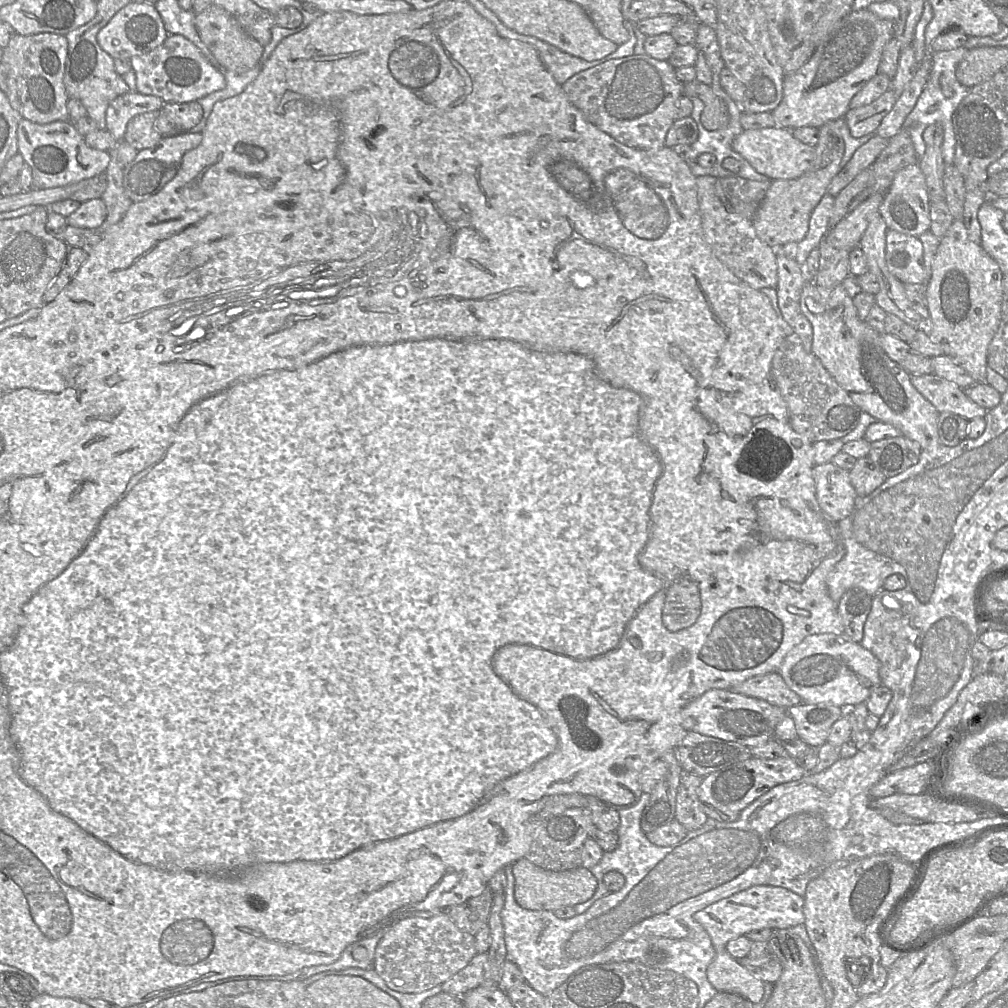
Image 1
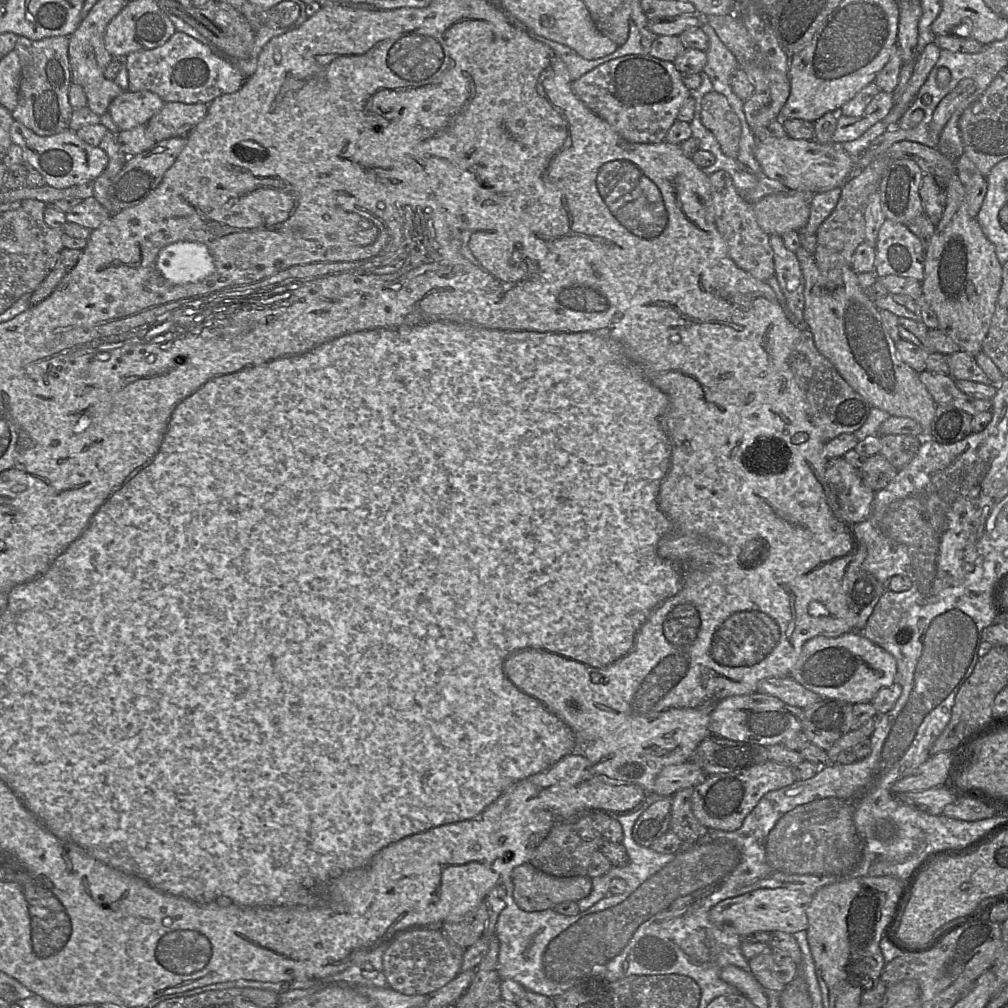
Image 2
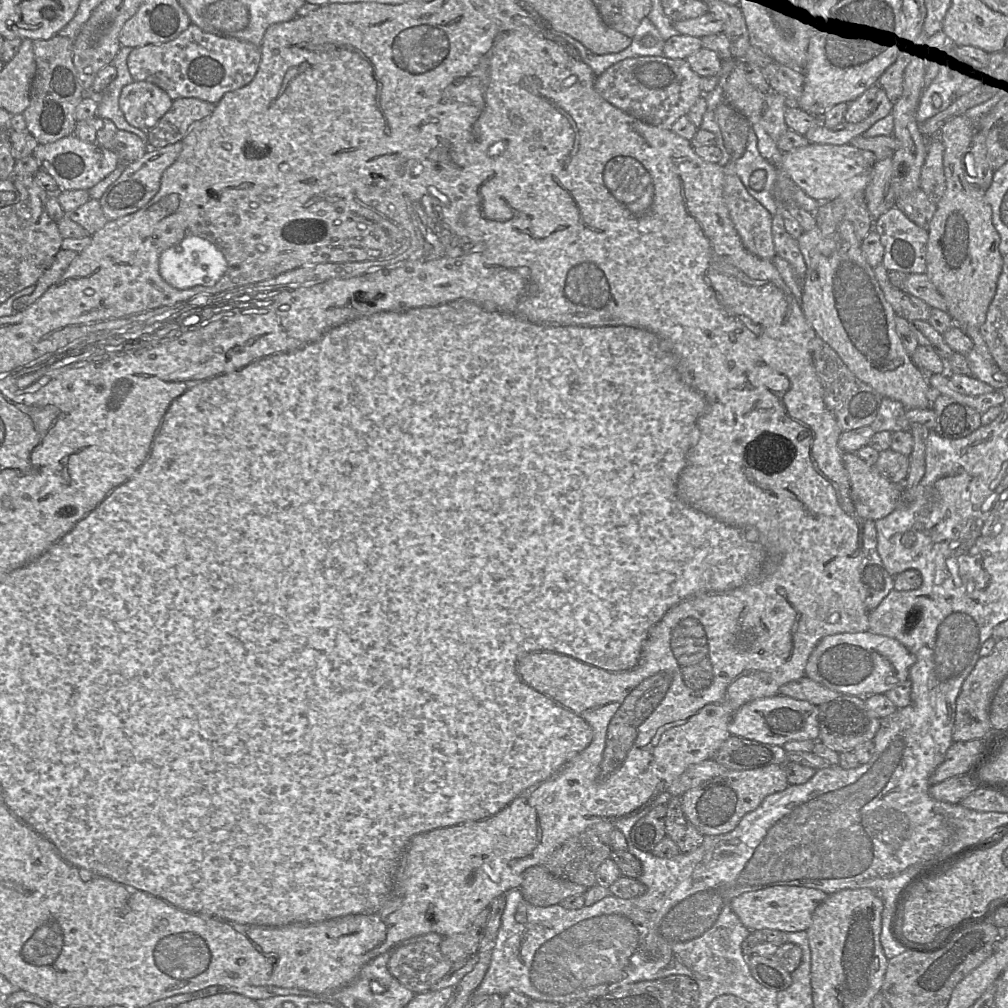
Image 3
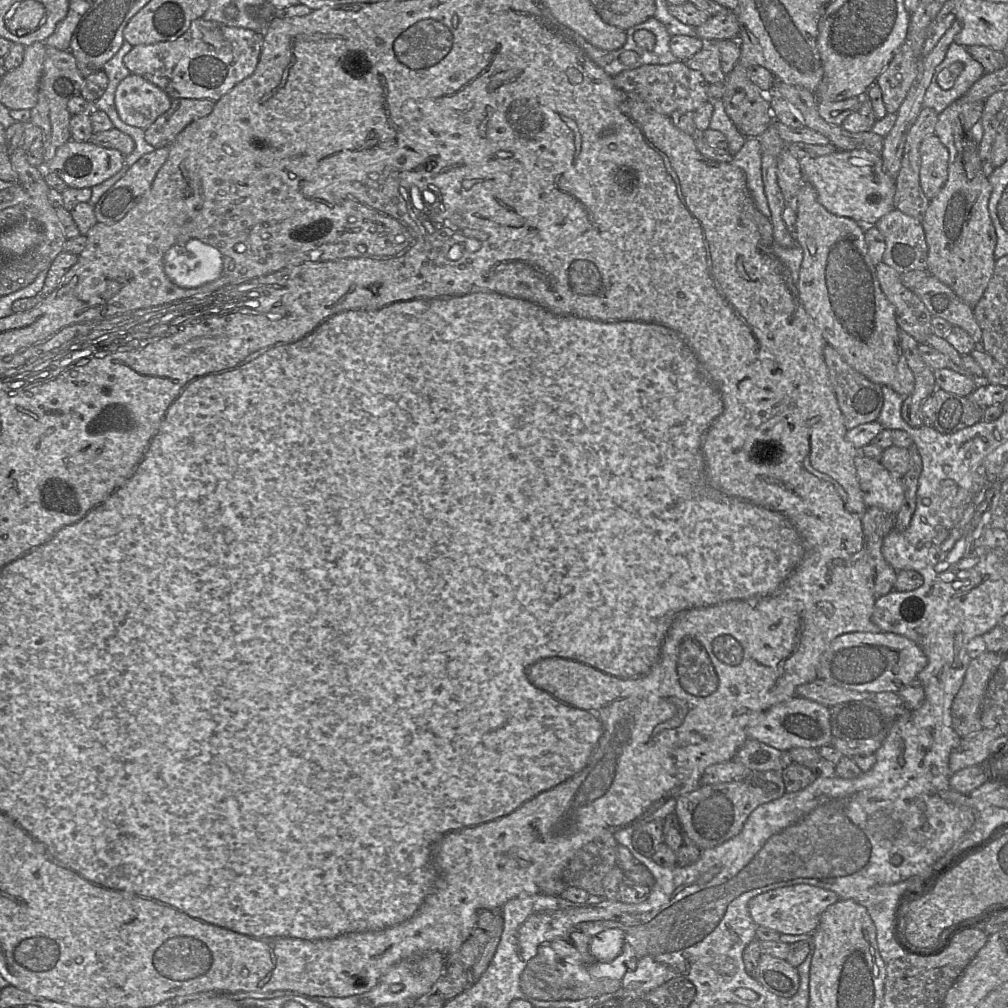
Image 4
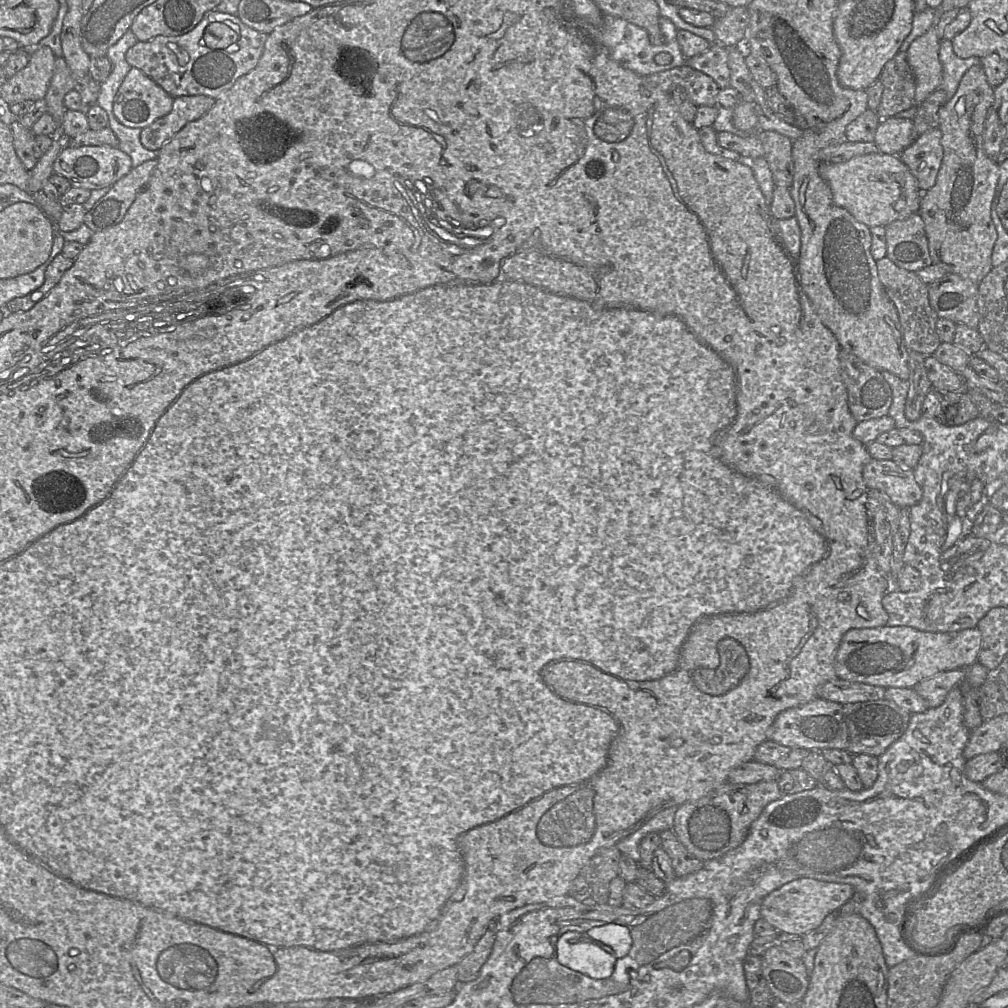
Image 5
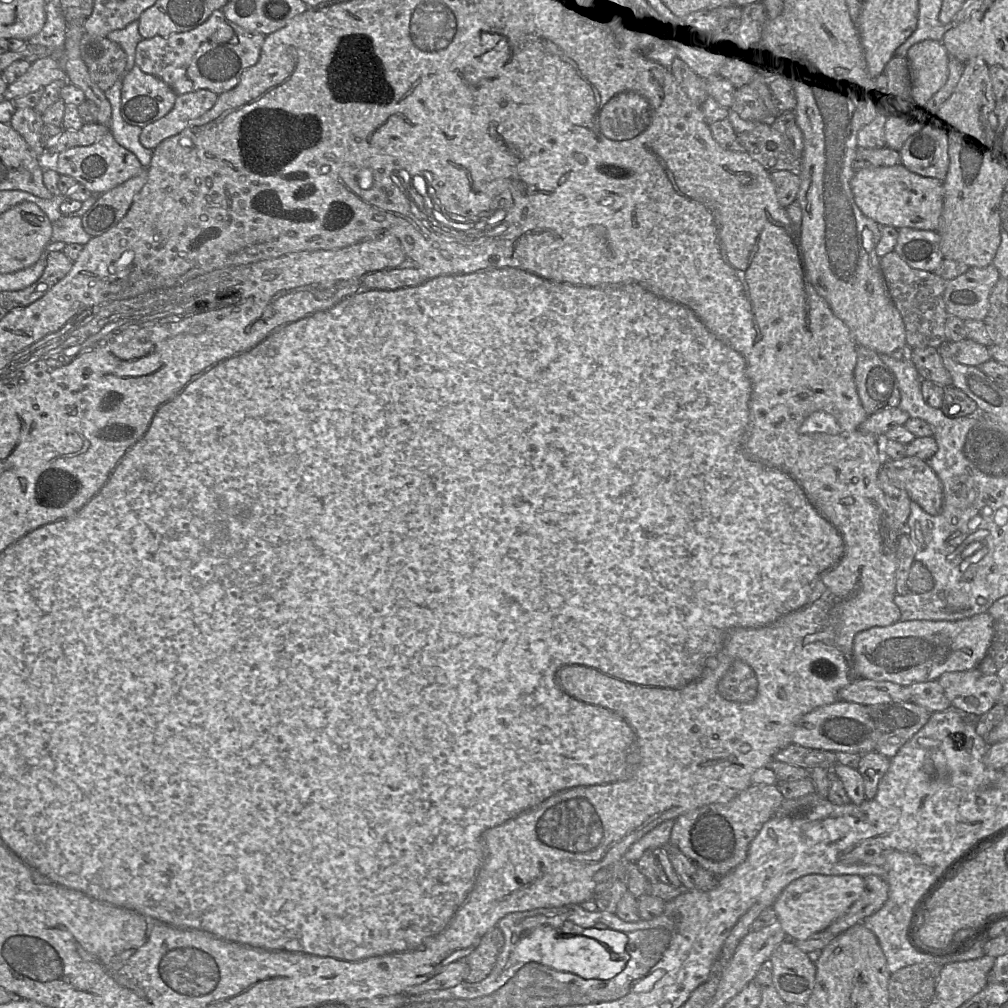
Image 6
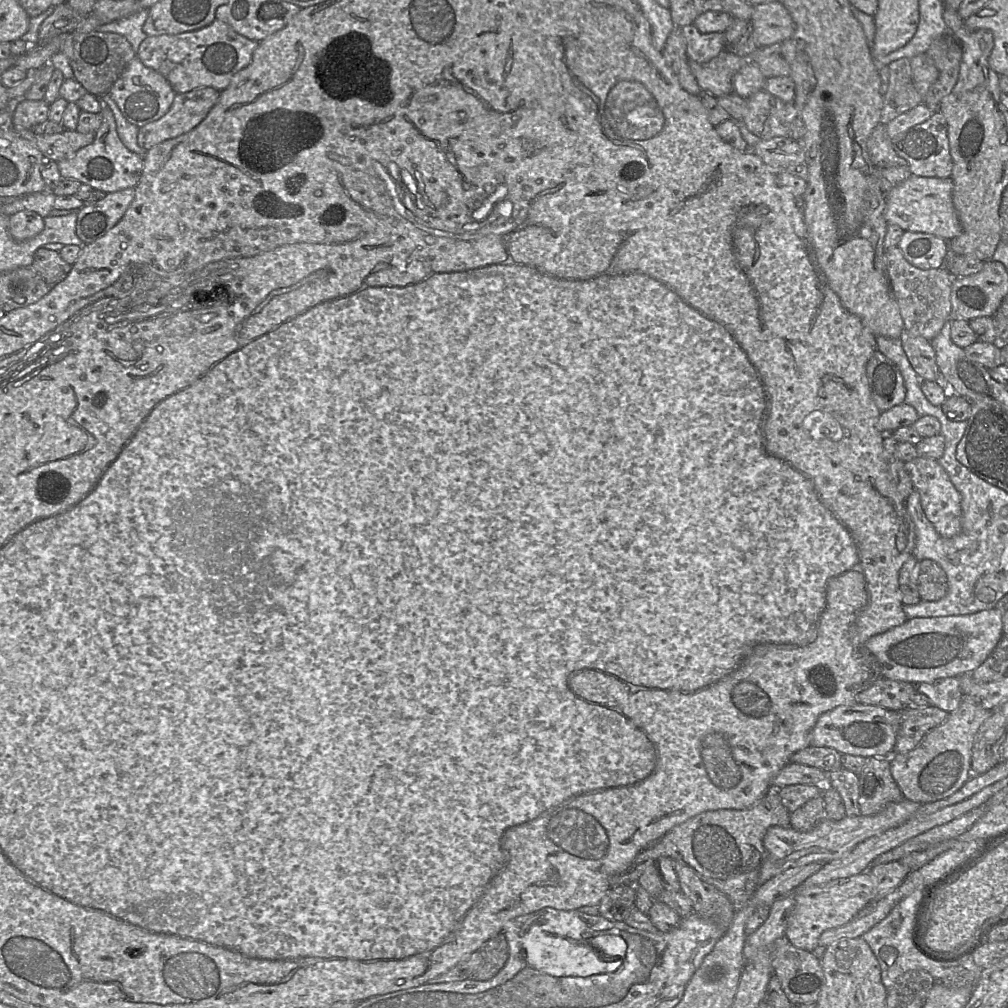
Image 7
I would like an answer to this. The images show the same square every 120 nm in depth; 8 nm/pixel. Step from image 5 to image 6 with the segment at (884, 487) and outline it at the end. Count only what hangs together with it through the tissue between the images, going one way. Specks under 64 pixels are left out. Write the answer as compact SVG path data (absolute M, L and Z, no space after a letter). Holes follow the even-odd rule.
M916 457L885 460L882 468L889 479L904 489L910 500L917 503L927 514L940 513L943 504L943 486L926 461Z

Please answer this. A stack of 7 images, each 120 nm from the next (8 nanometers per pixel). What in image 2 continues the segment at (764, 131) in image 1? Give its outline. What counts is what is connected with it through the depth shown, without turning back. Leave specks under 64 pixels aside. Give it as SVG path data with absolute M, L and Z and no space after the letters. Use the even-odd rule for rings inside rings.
M786 135L782 138L768 138L757 141L753 149L754 157L759 163L762 172L769 178L779 181L789 190L809 191L814 194L823 193L843 184L855 173L855 158L849 155L841 144L821 144L814 140L793 139Z

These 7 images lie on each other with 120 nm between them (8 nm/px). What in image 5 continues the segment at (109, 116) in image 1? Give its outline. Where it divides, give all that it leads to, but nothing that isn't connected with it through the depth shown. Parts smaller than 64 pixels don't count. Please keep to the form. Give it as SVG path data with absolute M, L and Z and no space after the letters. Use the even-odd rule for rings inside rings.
M132 67L115 95L113 111L123 125L143 129L167 115L173 101L174 97Z

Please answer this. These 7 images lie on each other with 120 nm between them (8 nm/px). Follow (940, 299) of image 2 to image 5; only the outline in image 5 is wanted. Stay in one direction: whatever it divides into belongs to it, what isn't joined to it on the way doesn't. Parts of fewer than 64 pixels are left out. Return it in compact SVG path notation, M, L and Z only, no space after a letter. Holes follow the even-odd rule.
M981 64L972 66L962 77L954 96L950 98L946 102L946 104L940 108L939 128L942 132L941 145L943 147L944 156L935 185L928 191L922 192L920 208L918 211L924 221L925 232L928 239L929 251L933 260L933 264L942 266L948 272L948 274L957 274L977 284L979 284L993 268L992 253L998 238L997 230L991 216L991 208L999 180L999 164L995 159L987 156L983 150L985 122L989 111L994 104L994 101L994 87L992 87L988 82L983 67L981 66Z

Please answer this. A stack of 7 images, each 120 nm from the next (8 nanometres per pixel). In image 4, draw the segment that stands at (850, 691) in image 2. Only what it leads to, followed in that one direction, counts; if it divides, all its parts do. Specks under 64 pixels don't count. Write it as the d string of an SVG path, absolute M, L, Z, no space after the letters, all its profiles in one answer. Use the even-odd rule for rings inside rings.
M850 632L833 639L821 656L817 679L858 692L896 692L926 667L928 659L910 639L890 632Z

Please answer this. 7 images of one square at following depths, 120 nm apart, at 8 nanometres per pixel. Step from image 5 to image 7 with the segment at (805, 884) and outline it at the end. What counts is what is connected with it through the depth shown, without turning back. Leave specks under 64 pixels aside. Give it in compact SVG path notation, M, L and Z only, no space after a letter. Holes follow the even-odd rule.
M868 870L822 885L801 884L794 890L793 895L794 907L787 920L785 937L796 948L812 952L819 946L818 940L824 931L845 925L875 899L875 885Z

